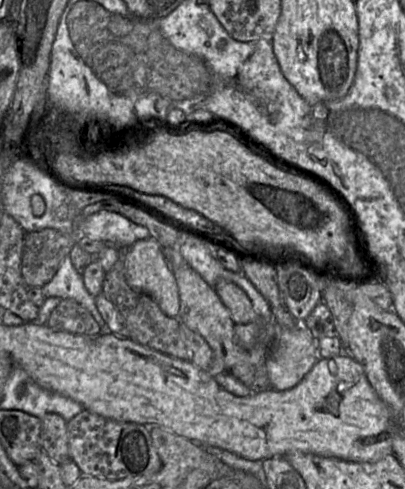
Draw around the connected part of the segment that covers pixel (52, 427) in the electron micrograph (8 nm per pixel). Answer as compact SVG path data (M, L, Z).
M48 413L42 418L41 446L59 466L70 460L67 422L63 417Z

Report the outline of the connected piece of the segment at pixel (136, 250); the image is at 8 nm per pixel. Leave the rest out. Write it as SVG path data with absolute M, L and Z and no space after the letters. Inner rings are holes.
M151 237L138 240L124 250L124 258L126 260L125 278L127 284L133 290L153 298L165 315L178 318L180 310L178 286L162 246Z

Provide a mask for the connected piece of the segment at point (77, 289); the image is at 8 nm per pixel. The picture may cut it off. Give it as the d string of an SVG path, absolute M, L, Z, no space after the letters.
M69 255L63 259L53 279L42 286L41 290L45 298L75 300L92 315L100 326L101 333L111 333L96 307L95 297L86 290L82 274L74 268Z

